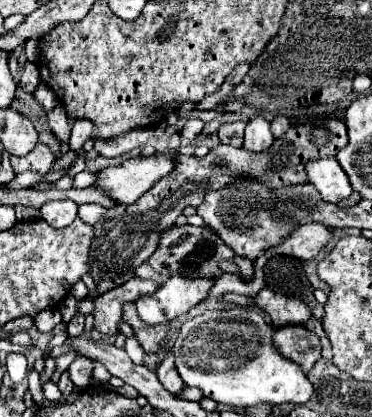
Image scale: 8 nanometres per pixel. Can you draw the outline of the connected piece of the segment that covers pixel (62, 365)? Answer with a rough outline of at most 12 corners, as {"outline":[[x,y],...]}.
{"outline":[[70,351],[55,358],[56,371],[51,379],[58,383],[61,374],[80,354]]}

